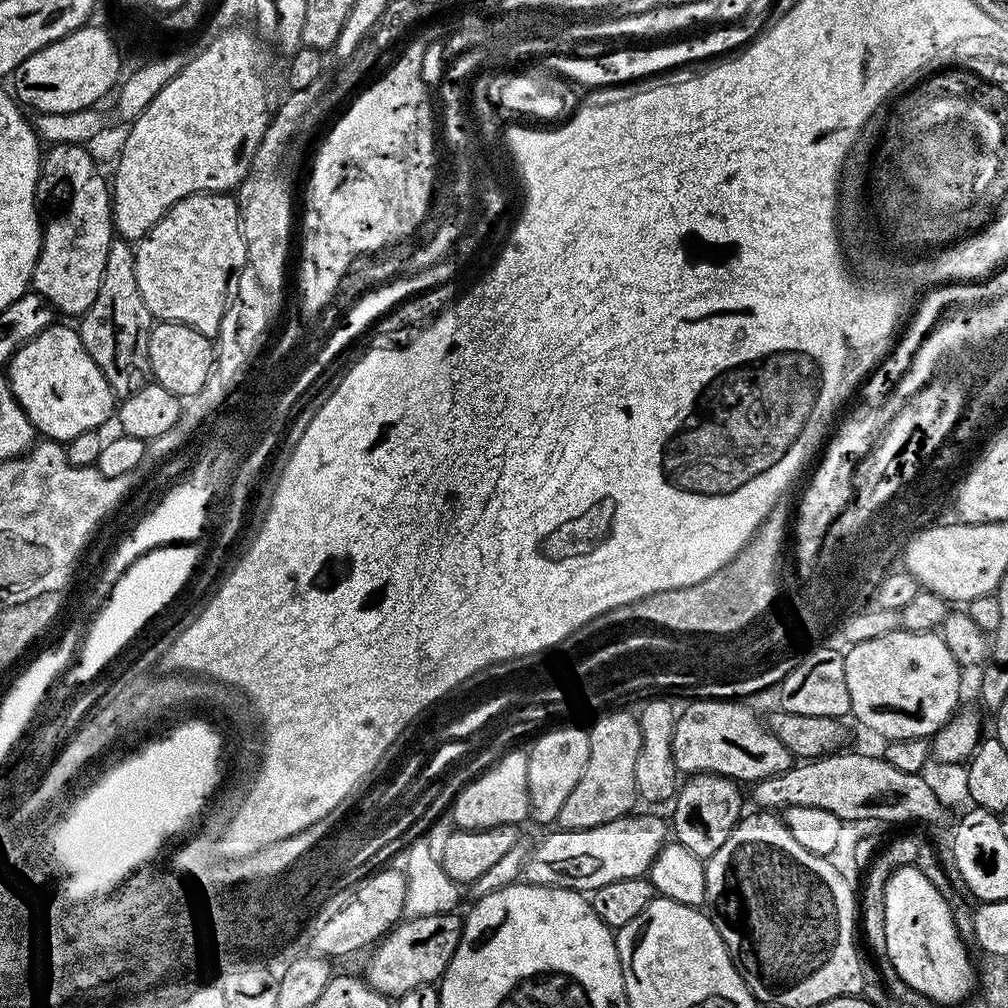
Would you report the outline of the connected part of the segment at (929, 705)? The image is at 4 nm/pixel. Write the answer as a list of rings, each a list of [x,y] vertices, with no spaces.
[[[897,630],[882,638],[870,638],[870,642],[851,645],[844,652],[844,661],[846,686],[850,690],[852,703],[851,715],[857,716],[870,731],[885,736],[885,741],[931,738],[957,711],[962,666],[936,632]]]

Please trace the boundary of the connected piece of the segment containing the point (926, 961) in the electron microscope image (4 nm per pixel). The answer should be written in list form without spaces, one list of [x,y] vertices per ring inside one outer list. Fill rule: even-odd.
[[[903,866],[886,882],[885,912],[886,957],[907,986],[938,1003],[938,998],[935,998],[938,932],[952,932],[956,929],[950,906],[933,883],[915,866]]]

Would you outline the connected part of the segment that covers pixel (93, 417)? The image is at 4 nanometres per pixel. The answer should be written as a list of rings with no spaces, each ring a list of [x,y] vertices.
[[[64,322],[53,323],[52,327],[42,330],[42,334],[38,334],[33,340],[22,345],[12,355],[12,361],[8,364],[6,375],[12,387],[14,398],[18,398],[26,418],[30,418],[37,433],[49,440],[67,442],[78,438],[78,434],[83,432],[103,429],[103,424],[111,416],[113,419],[118,400],[111,386],[106,382],[102,370],[98,370],[94,358],[90,358],[79,331],[75,327],[67,328],[66,325],[60,323]]]

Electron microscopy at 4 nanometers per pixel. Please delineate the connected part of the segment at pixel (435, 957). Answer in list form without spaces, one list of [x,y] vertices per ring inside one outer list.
[[[455,911],[434,914],[433,916],[401,919],[396,927],[371,949],[372,957],[368,960],[368,973],[366,973],[368,985],[389,998],[399,998],[402,994],[406,994],[423,984],[435,985],[454,958],[454,950],[458,950],[458,942],[463,933],[464,925],[461,917]]]

